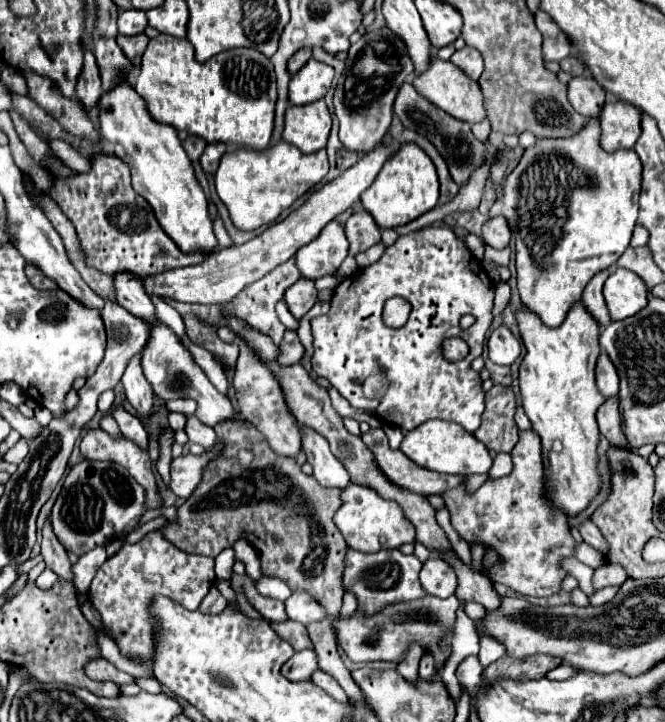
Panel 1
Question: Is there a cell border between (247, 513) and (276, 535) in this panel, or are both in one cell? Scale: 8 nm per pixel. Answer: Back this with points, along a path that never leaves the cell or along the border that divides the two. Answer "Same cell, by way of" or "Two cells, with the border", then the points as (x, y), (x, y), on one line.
Same cell, by way of (256, 509)

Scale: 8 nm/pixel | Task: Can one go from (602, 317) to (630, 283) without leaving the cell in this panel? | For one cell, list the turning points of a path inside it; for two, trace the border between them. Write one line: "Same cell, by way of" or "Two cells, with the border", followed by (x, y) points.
Two cells, with the border (612, 269), (611, 275), (607, 278), (607, 281), (604, 283), (603, 288), (603, 294), (606, 300), (606, 305), (609, 309), (609, 314), (612, 321)

